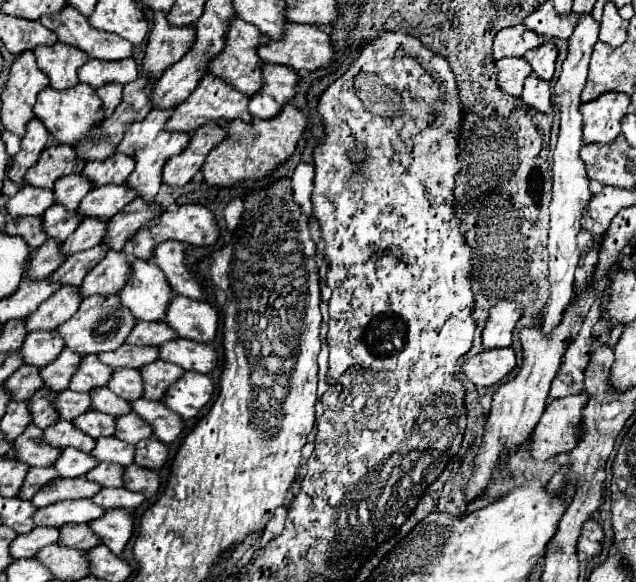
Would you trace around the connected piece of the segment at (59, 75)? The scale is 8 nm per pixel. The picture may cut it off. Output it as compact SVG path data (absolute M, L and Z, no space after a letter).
M58 42L56 46L38 46L34 50L40 70L50 78L50 86L56 90L68 90L78 84L78 68L84 66L90 58L68 44Z

